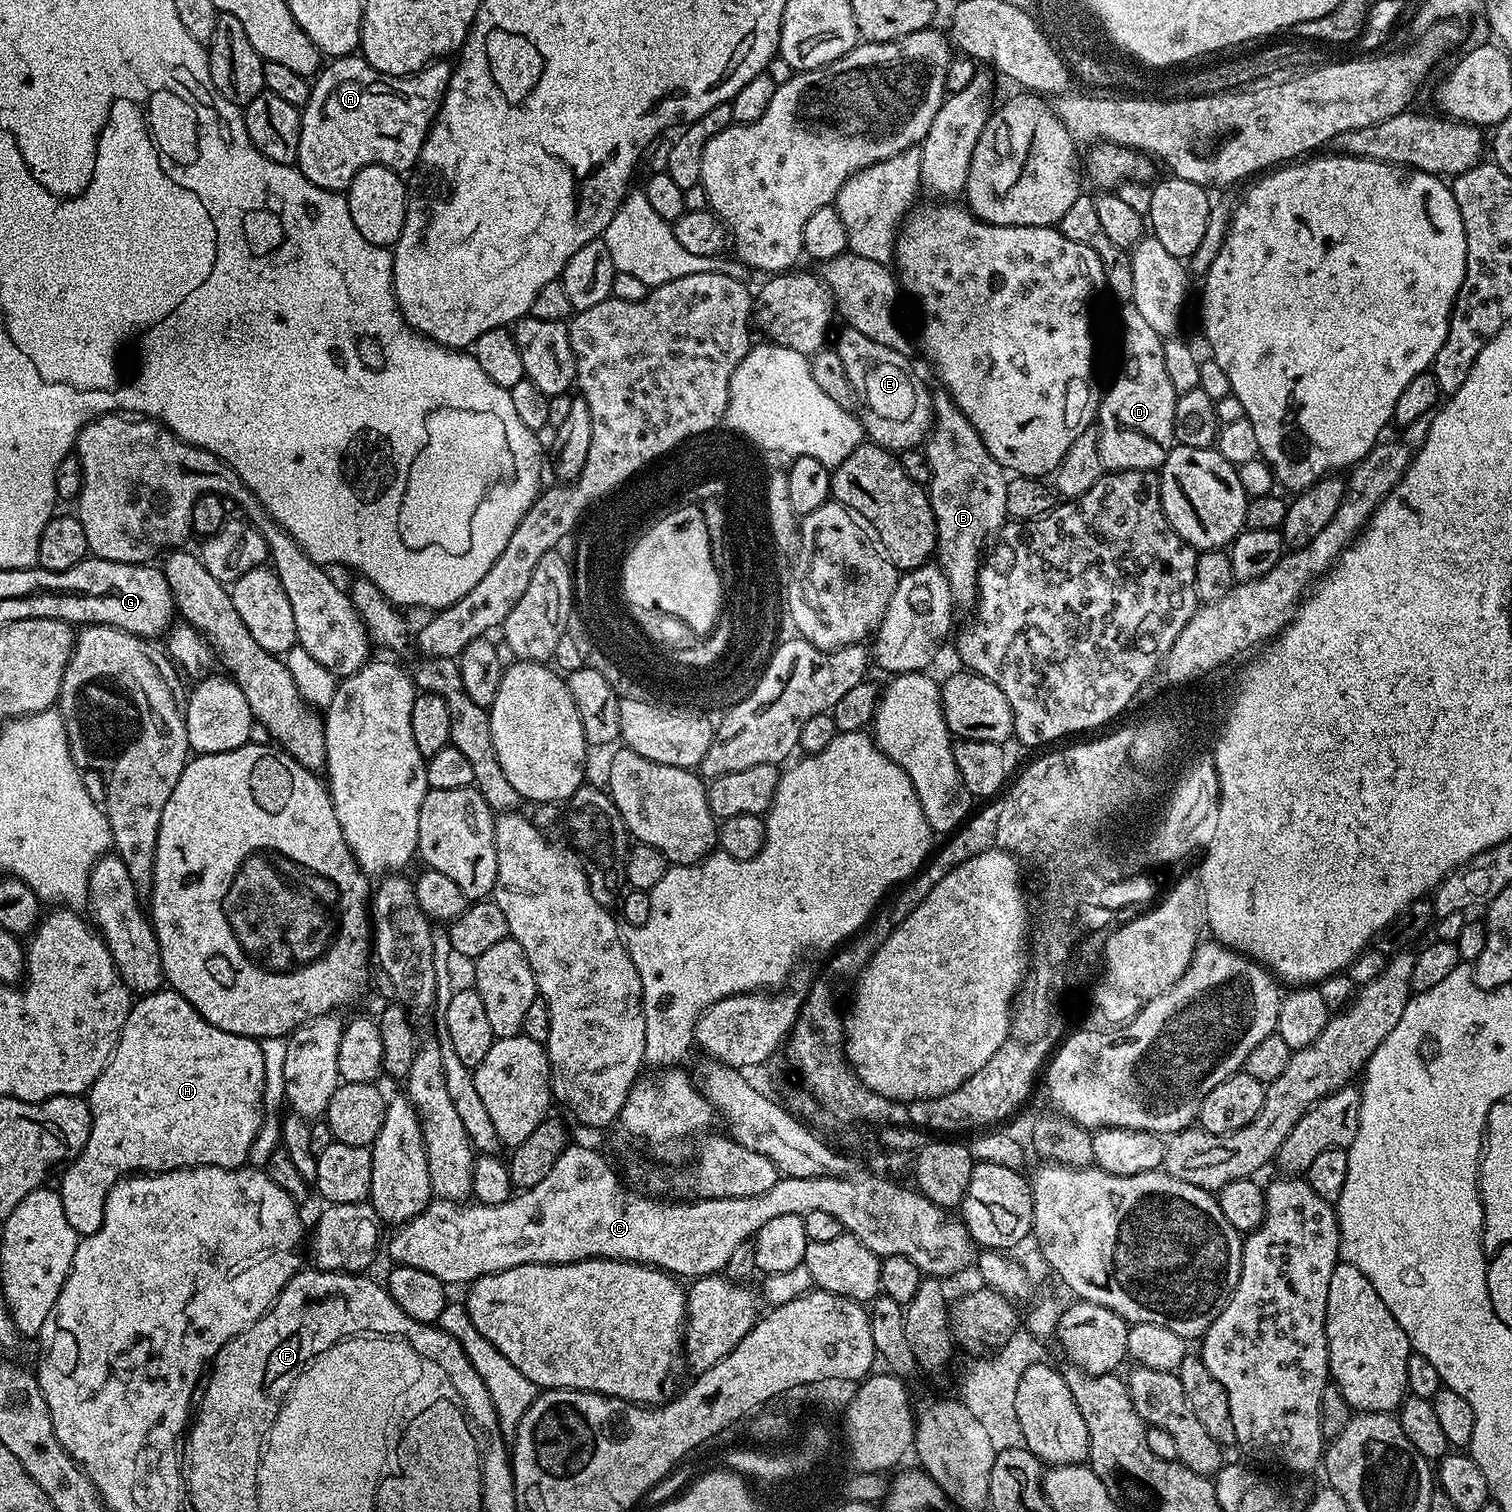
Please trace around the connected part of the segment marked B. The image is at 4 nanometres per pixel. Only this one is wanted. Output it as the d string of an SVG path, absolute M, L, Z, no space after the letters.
M942 386L932 392L933 423L924 444L924 453L930 462L931 482L928 485L929 500L936 524L936 560L947 576L953 603L968 607L978 596L977 574L983 557L982 550L988 538L997 535L1007 519L1006 486L1009 479L1005 469L986 450L981 436L958 410L952 395Z

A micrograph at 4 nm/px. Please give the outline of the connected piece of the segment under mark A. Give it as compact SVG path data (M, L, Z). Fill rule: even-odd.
M363 55L338 56L329 66L321 67L312 84L310 98L304 103L300 113L300 137L296 164L300 173L314 186L329 188L332 192L344 192L352 185L352 179L371 164L381 164L404 174L415 169L420 159L420 151L432 123L440 112L440 103L448 89L453 65L448 62L433 62L421 72L411 76L391 76L382 74L370 66Z

